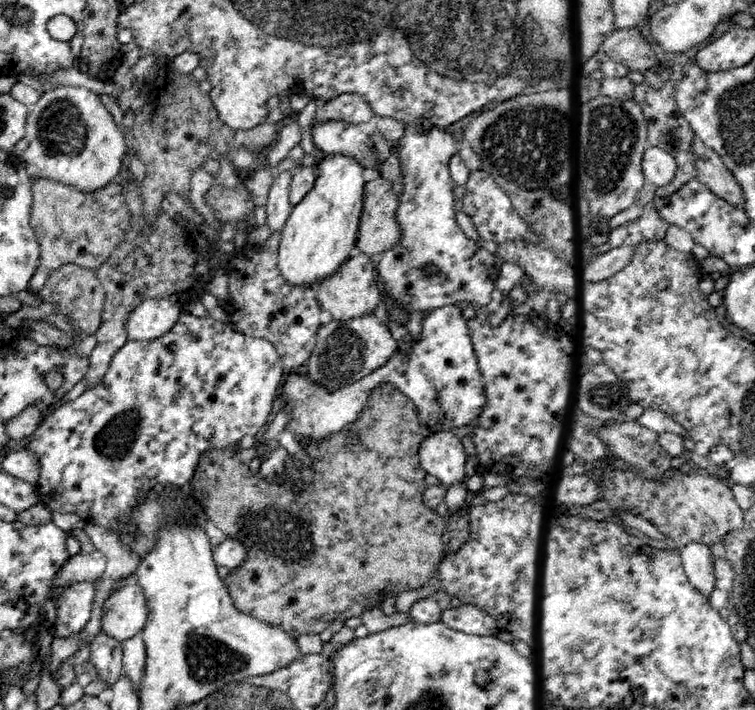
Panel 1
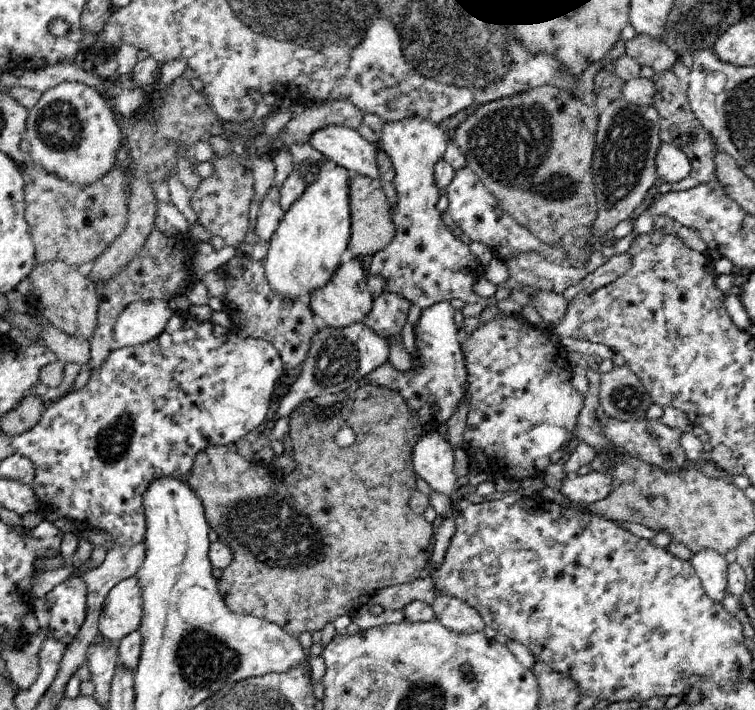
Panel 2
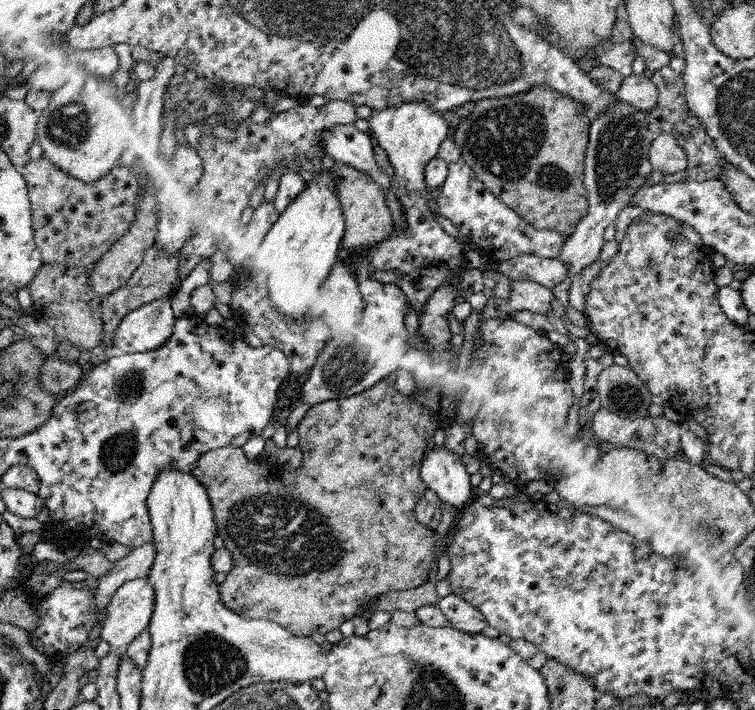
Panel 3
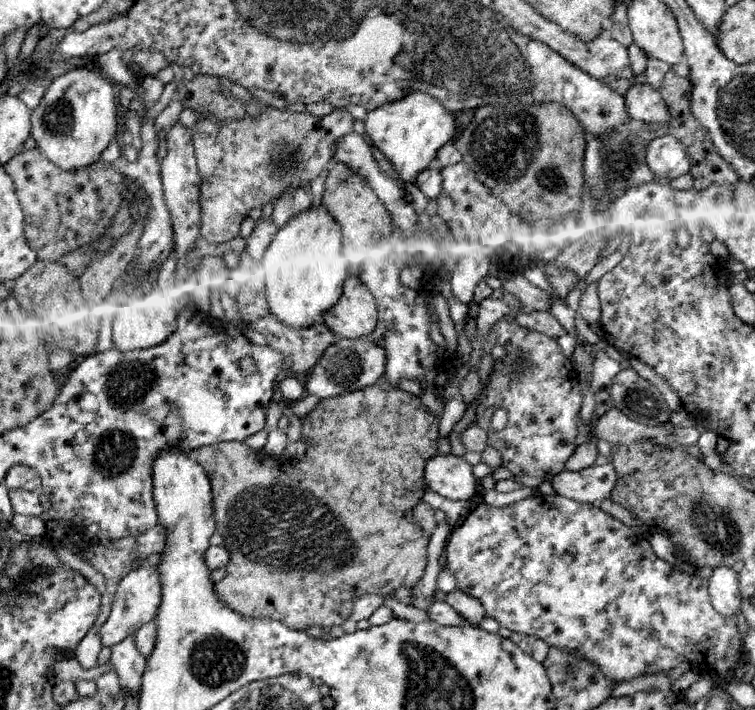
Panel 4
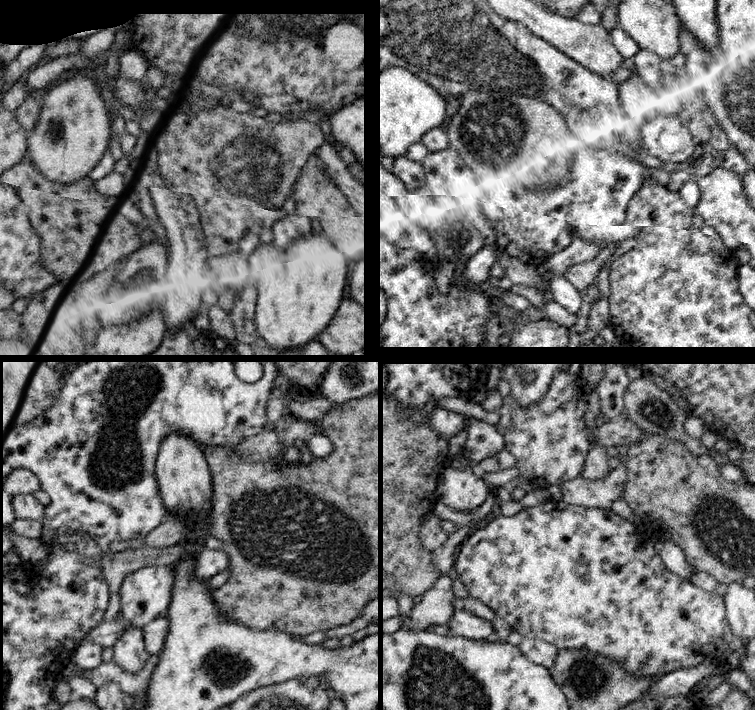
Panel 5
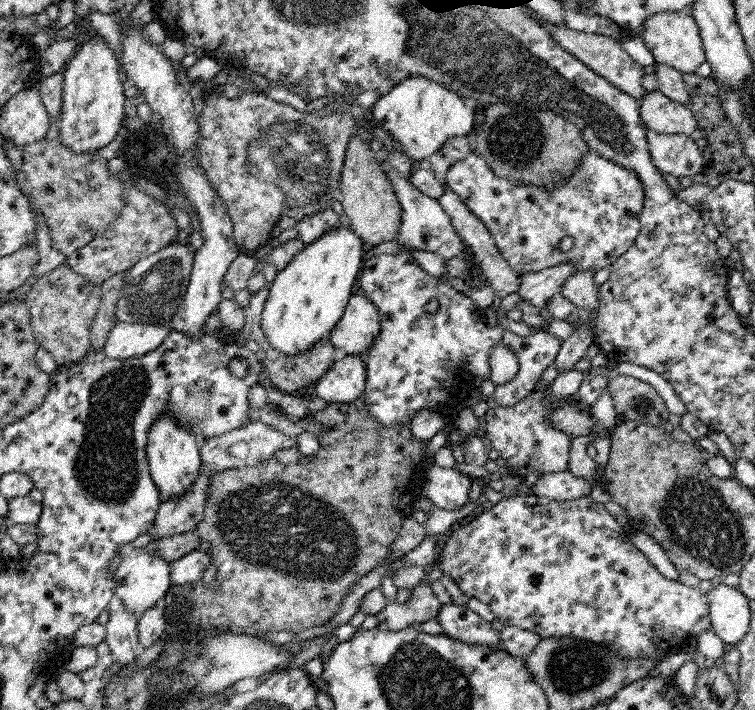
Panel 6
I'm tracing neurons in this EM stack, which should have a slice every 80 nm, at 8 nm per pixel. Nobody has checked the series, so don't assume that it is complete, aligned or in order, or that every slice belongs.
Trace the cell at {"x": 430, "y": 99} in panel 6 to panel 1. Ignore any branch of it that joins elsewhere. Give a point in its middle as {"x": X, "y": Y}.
{"x": 434, "y": 265}

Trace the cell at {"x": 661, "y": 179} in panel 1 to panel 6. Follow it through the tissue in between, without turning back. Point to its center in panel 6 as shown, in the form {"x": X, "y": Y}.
{"x": 677, "y": 156}

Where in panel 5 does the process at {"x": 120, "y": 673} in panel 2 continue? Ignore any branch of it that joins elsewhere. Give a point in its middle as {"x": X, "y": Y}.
{"x": 130, "y": 654}

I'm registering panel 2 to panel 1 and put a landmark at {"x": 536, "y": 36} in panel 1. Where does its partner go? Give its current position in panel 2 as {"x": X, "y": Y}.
{"x": 517, "y": 36}

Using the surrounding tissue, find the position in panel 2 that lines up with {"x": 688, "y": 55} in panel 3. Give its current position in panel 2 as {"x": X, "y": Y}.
{"x": 694, "y": 59}

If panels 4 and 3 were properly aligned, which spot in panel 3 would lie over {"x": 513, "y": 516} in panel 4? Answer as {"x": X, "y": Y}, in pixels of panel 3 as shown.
{"x": 512, "y": 521}

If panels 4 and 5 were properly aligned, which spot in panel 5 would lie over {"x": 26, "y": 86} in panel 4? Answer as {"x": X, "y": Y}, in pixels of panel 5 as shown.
{"x": 16, "y": 106}

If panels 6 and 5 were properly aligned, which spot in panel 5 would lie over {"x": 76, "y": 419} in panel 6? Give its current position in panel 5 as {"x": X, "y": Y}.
{"x": 86, "y": 420}

